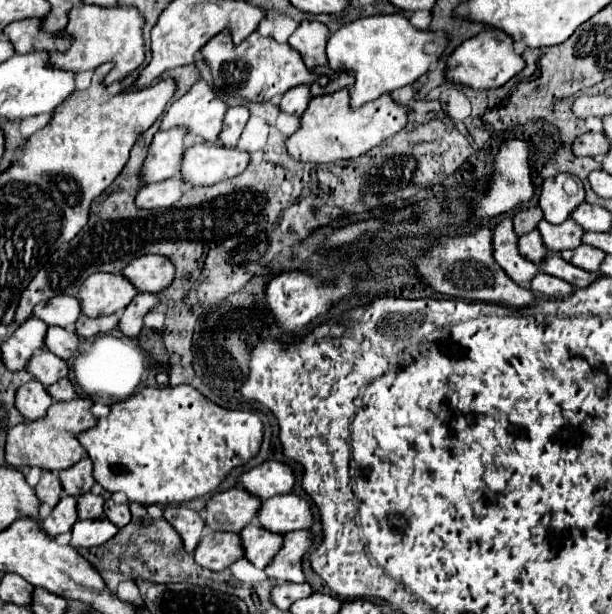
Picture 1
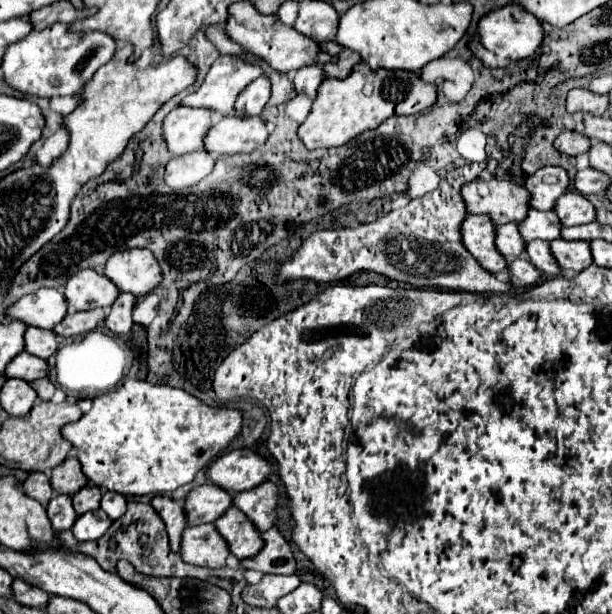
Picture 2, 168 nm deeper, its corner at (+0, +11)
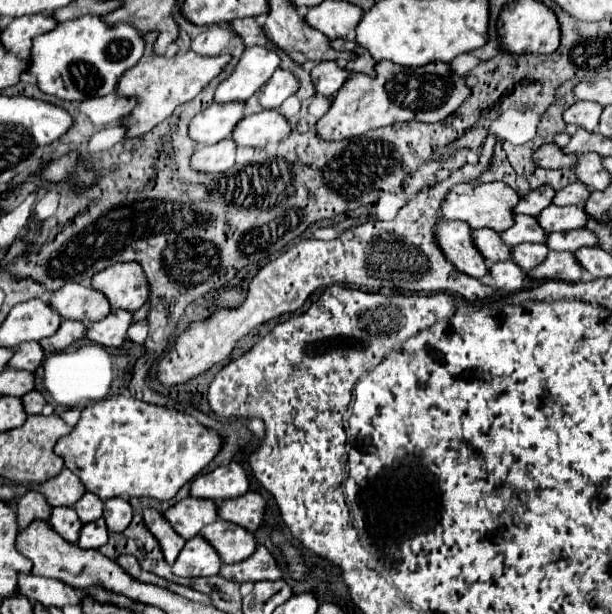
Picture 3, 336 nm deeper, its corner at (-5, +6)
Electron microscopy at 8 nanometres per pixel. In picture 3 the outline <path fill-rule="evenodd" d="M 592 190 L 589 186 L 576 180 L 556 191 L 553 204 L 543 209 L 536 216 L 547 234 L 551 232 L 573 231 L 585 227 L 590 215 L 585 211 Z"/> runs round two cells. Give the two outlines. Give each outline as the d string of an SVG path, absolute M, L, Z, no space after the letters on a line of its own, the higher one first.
M576 180L574 183L570 183L556 191L555 198L553 198L553 204L558 206L572 206L578 205L585 206L592 190L589 190L589 186L582 183L580 180Z
M549 205L536 216L547 234L551 232L573 231L585 227L590 215L584 207L578 205Z

